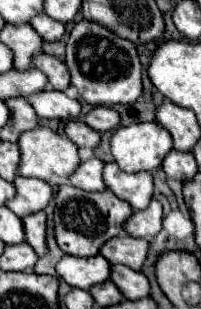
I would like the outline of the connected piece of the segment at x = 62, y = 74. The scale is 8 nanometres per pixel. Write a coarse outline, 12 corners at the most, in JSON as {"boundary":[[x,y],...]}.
{"boundary":[[36,54],[32,66],[48,76],[54,90],[66,90],[70,72],[62,60]]}

